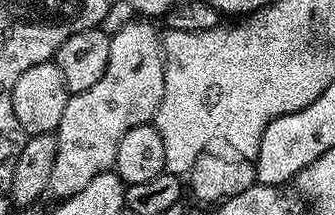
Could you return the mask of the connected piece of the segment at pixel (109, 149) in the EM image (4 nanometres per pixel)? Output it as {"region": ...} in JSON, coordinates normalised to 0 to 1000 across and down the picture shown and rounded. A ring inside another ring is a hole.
{"region":[[[403,98],[415,102],[379,102],[331,158],[313,353],[278,409],[254,409],[254,428],[200,460],[164,623],[170,744],[158,744],[149,898],[167,902],[167,926],[212,921],[278,819],[322,805],[340,777],[349,670],[361,670],[367,619],[400,586],[442,581],[475,512],[493,391],[481,158],[451,126],[460,116],[448,98]]]}

